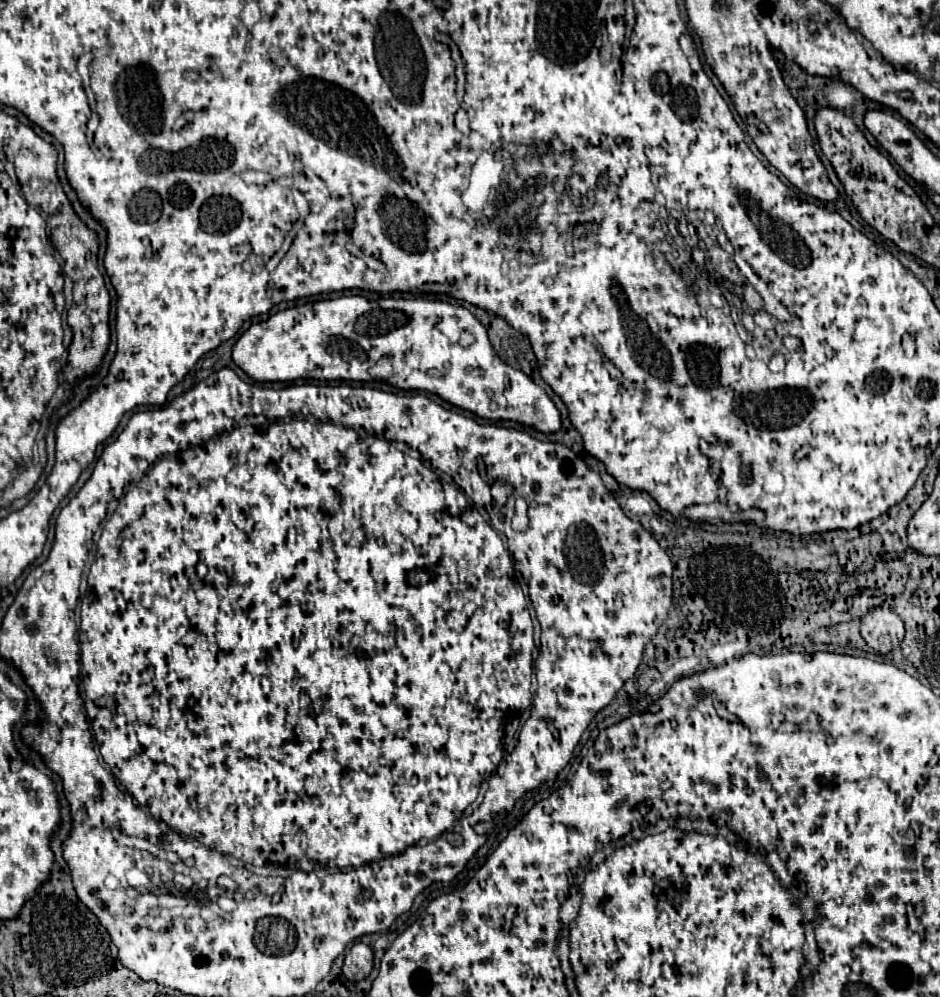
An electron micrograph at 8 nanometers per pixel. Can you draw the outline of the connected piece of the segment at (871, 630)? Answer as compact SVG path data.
M877 607L861 619L861 637L873 651L881 655L899 649L903 635L905 635L903 621L891 609Z

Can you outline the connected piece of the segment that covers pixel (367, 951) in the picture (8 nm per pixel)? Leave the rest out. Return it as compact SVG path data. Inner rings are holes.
M355 943L345 955L343 975L349 981L361 981L371 973L371 969L373 969L373 951L371 951L371 947L367 947L365 943Z

